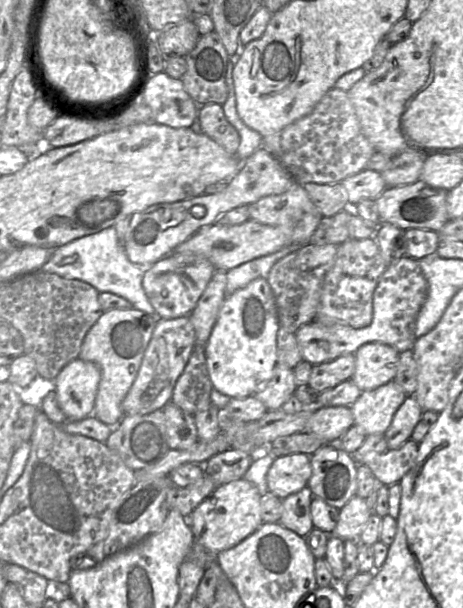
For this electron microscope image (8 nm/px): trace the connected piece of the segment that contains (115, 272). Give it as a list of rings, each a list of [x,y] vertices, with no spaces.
[[[111,226],[56,248],[39,271],[53,273],[65,279],[81,280],[93,286],[99,293],[109,292],[118,295],[129,301],[134,309],[153,318],[162,319],[157,317],[142,287],[144,273],[152,266],[153,264],[140,265],[130,262],[117,238],[115,227]]]

